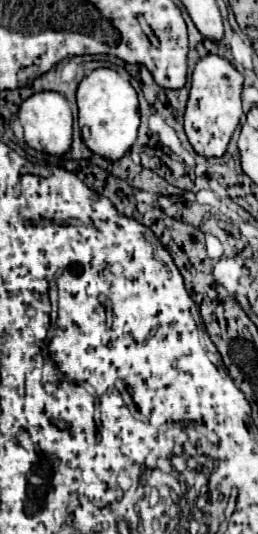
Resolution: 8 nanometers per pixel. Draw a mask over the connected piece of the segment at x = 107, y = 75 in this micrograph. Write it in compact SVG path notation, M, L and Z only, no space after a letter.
M94 69L88 77L82 79L78 85L78 123L82 129L86 127L88 133L84 133L84 145L108 159L118 161L137 139L138 125L140 125L140 113L138 113L138 97L130 81L122 79L112 69Z

